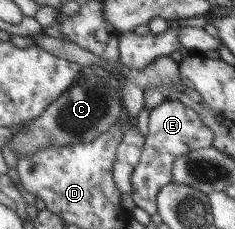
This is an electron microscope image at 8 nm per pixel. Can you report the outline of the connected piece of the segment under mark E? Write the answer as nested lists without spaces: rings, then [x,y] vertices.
[[[166,99],[150,111],[148,130],[139,163],[133,168],[131,175],[133,187],[130,194],[138,207],[147,213],[156,213],[158,191],[172,181],[171,169],[175,158],[213,146],[214,133],[201,121],[194,109],[173,99]]]

